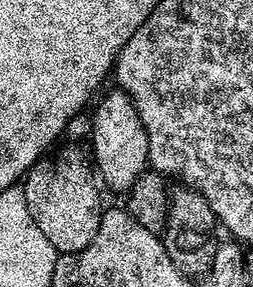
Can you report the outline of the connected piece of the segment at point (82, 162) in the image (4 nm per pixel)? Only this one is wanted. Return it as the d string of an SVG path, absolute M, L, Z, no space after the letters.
M66 146L54 156L50 156L38 160L34 167L25 173L22 187L26 194L26 204L39 230L46 235L50 244L56 248L57 253L61 255L77 253L78 250L84 250L94 240L94 235L98 232L104 209L104 202L100 198L102 190L91 159L85 151L83 153L76 146Z

